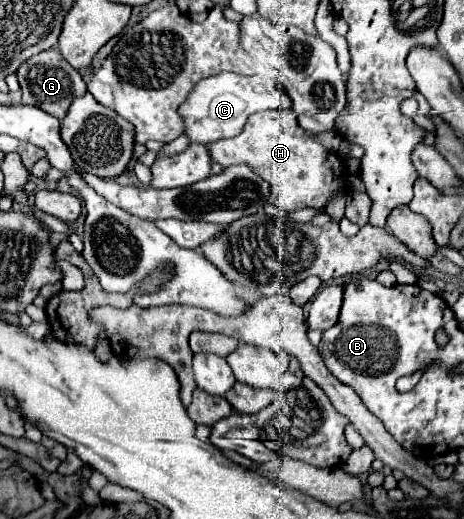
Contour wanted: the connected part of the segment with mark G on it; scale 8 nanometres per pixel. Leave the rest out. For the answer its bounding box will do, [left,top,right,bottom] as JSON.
[17,49,87,119]

